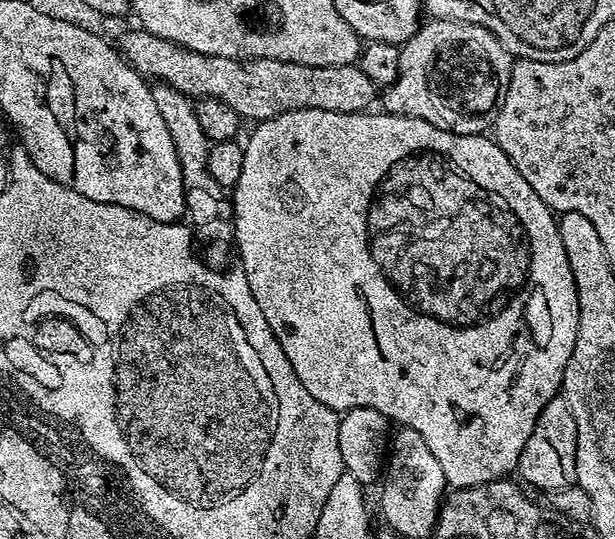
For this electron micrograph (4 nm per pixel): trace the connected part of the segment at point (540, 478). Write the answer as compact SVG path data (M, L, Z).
M562 396L551 398L546 408L542 408L534 432L530 432L530 440L526 440L526 448L522 448L518 474L536 490L565 490L576 482L577 452L578 424L574 424L574 412L570 412L570 404Z

